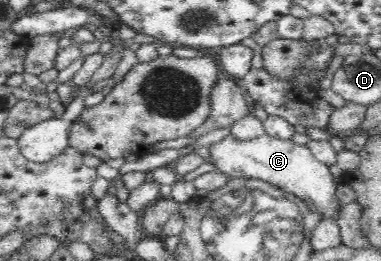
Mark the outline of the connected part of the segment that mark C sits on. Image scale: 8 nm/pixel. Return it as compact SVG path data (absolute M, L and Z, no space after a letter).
M265 135L253 141L236 141L229 136L220 143L210 147L212 163L222 173L232 178L253 178L295 194L314 207L325 218L335 218L341 202L335 196L337 179L333 177L329 166L317 161L308 146L297 145L292 141L284 141Z

